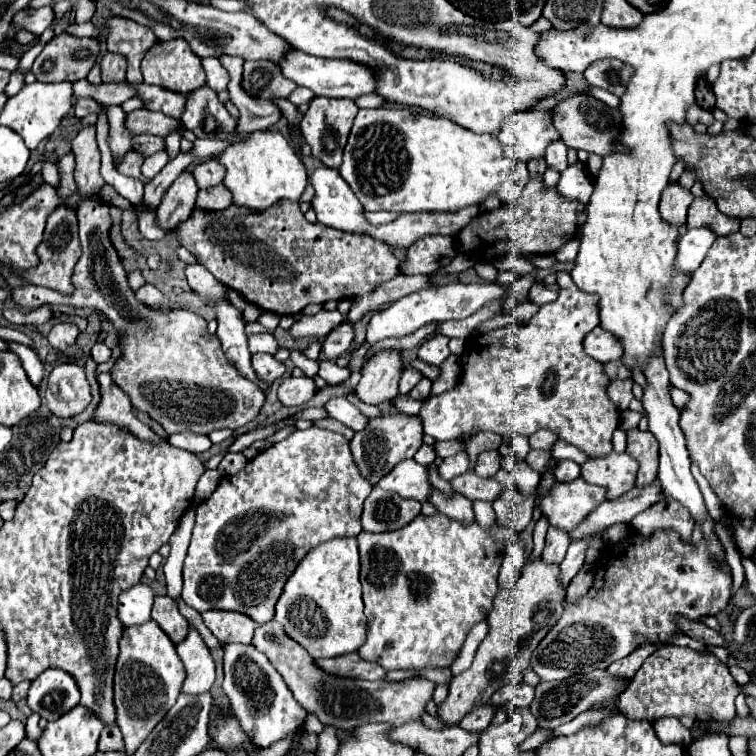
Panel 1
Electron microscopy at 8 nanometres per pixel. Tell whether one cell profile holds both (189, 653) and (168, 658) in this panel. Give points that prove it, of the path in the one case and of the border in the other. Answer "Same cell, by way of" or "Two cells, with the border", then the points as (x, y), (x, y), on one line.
Two cells, with the border (176, 644), (178, 655), (180, 656), (180, 659), (182, 660), (184, 667), (186, 668), (186, 680), (184, 681), (181, 694)

